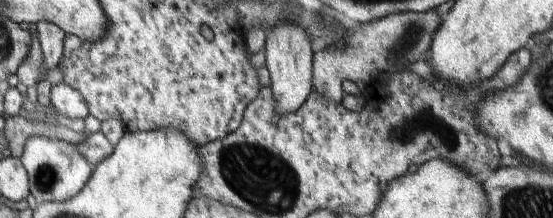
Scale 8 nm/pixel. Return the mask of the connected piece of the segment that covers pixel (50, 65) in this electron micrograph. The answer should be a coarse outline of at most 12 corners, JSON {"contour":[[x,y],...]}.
{"contour":[[37,23],[43,50],[39,80],[57,68],[66,33],[54,23]]}

